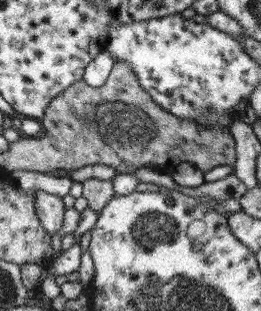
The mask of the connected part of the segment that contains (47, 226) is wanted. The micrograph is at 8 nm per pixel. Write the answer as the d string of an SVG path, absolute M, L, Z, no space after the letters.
M33 190L35 206L39 215L41 226L49 235L55 235L63 226L63 218L65 218L65 205L62 197L43 192L42 190Z

